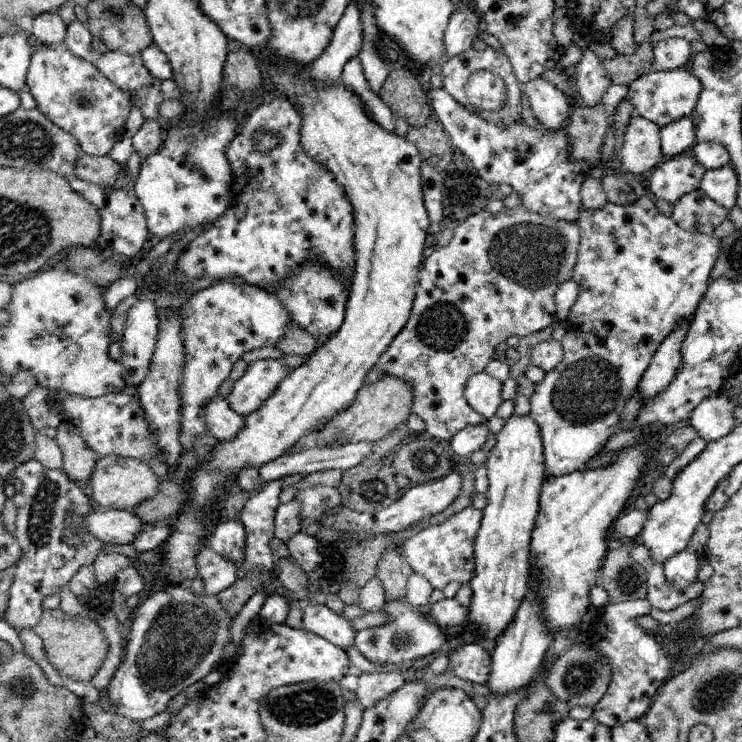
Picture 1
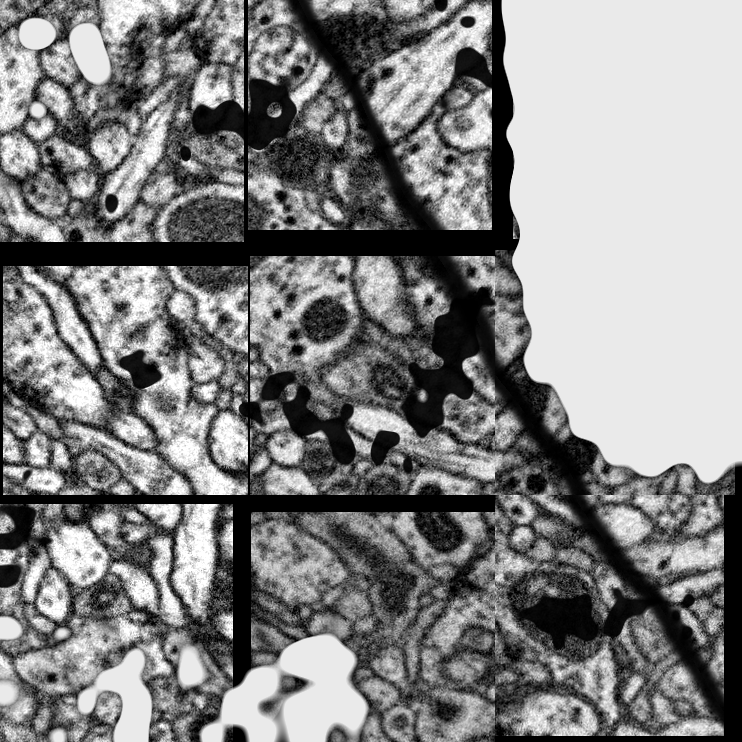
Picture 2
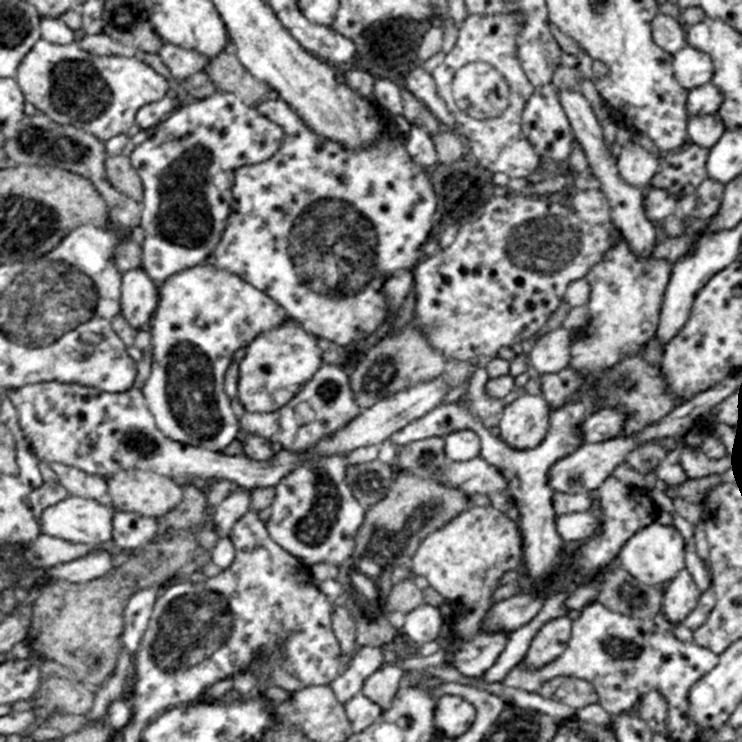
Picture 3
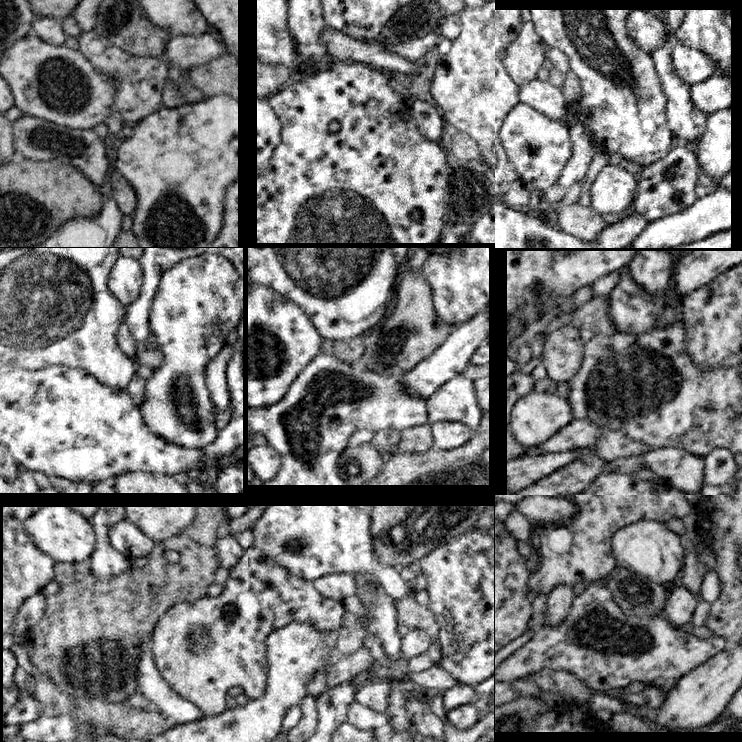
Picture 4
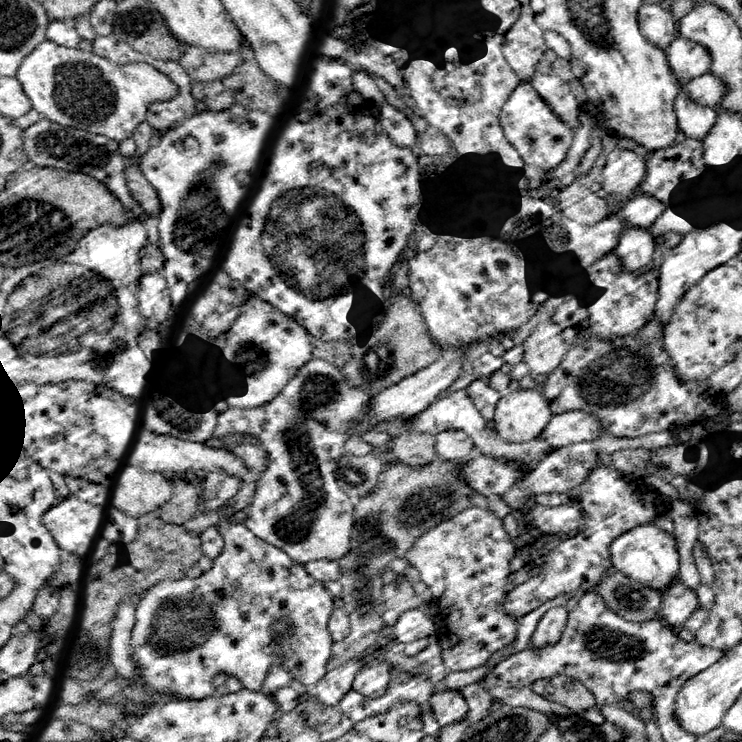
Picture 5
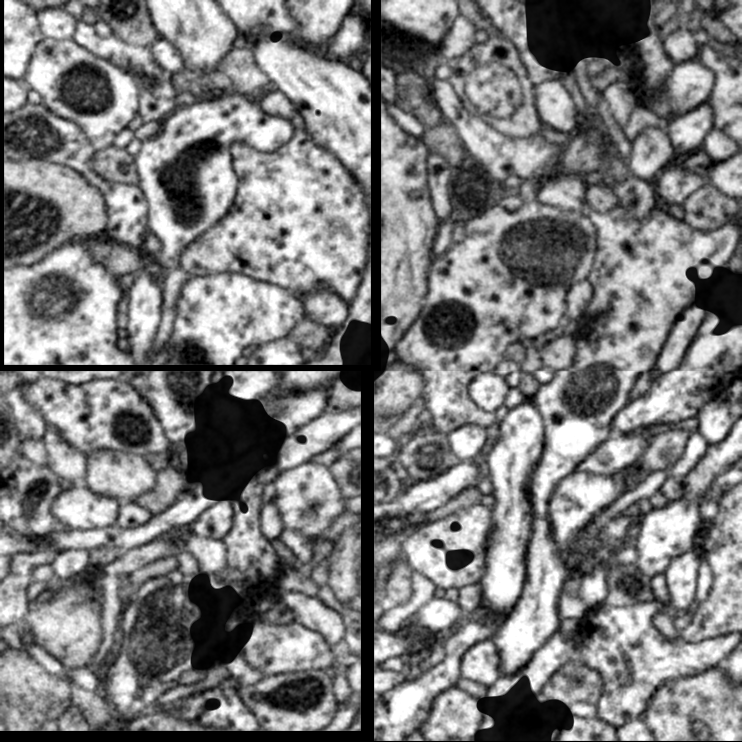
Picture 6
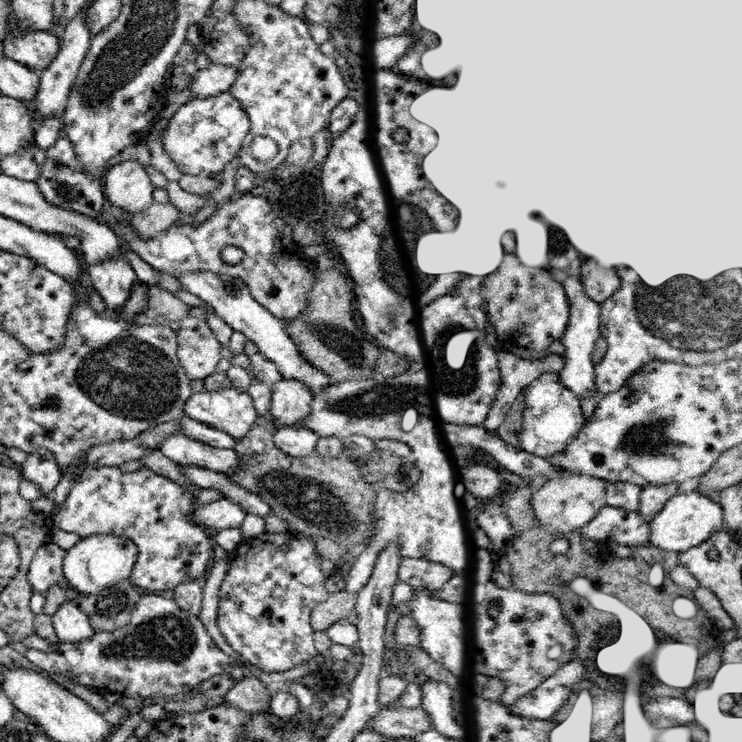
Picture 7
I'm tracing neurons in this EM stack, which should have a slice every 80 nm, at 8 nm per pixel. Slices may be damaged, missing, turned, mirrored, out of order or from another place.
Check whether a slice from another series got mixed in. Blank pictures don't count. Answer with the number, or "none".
none

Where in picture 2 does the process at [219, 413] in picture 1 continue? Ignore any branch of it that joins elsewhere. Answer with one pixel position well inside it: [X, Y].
[501, 432]

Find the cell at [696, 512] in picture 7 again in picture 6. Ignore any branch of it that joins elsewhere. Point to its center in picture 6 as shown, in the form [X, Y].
[80, 509]

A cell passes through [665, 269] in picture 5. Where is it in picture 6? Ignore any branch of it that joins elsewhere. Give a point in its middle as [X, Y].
[682, 336]

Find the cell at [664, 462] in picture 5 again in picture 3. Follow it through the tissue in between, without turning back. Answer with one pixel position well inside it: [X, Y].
[694, 462]

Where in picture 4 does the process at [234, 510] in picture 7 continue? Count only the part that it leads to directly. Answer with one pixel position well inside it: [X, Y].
[540, 508]

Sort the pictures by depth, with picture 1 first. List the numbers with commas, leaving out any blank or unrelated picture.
1, 6, 2, 3, 5, 4, 7

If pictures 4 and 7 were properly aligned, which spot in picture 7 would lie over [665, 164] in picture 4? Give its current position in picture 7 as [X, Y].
[73, 154]

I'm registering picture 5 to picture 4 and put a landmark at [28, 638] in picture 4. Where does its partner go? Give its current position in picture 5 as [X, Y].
[45, 635]

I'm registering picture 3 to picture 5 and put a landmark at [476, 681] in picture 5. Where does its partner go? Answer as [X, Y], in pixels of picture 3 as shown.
[484, 684]

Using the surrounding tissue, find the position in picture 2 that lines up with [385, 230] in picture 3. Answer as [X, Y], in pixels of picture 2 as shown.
[379, 196]

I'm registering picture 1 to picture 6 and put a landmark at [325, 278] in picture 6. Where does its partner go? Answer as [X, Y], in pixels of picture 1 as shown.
[321, 285]

